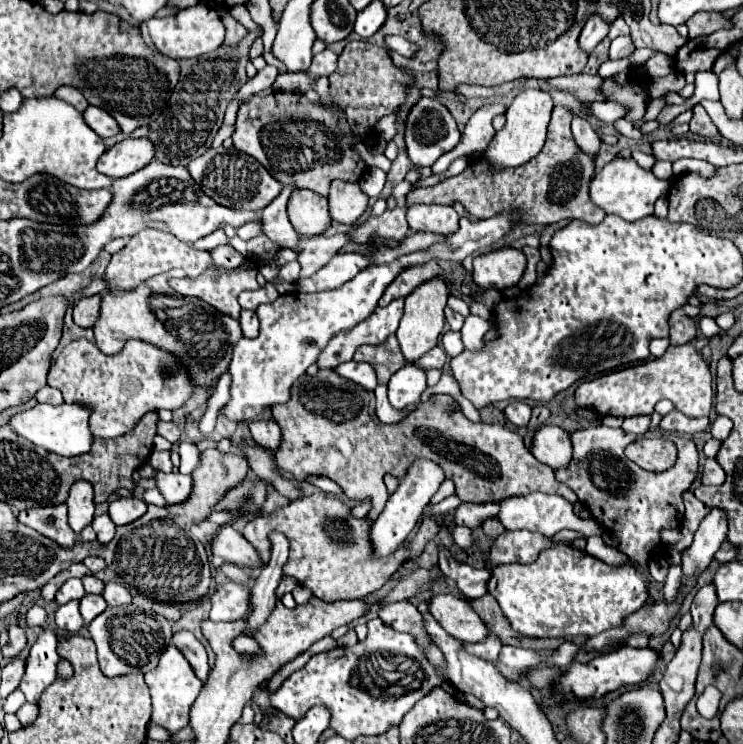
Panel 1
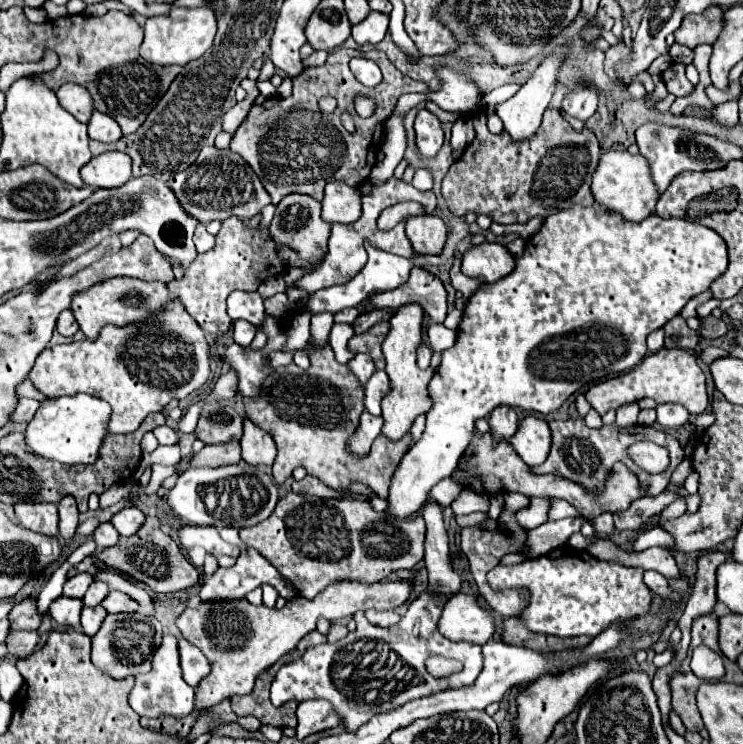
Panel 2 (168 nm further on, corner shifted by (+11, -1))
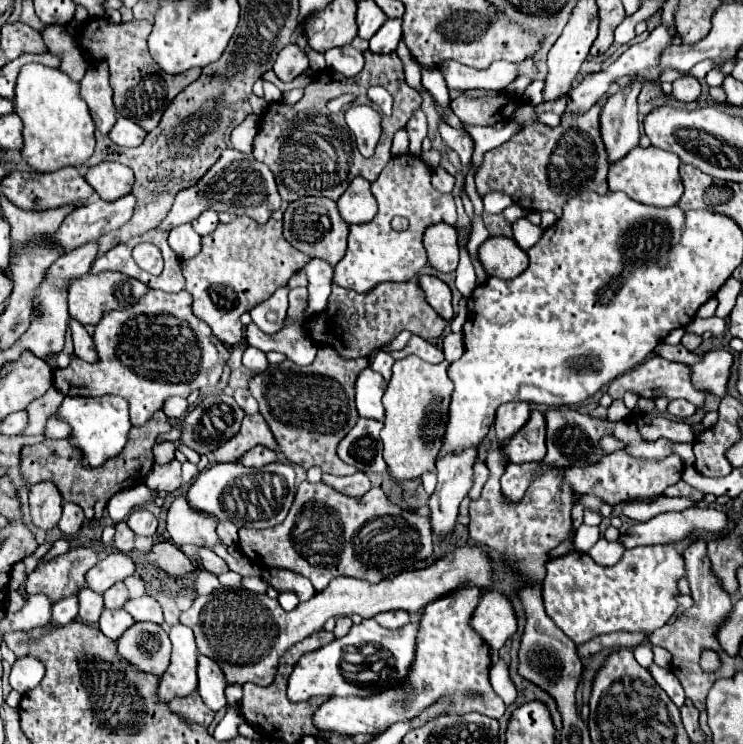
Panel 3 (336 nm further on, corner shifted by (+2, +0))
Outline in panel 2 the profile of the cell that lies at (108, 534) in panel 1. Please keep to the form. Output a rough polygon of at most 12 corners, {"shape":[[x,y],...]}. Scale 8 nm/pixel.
{"shape":[[100,523],[94,531],[98,547],[118,543],[118,531],[112,523]]}

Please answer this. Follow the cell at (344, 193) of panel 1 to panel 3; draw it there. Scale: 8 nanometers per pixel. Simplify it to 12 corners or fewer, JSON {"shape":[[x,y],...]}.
{"shape":[[355,178],[337,200],[349,224],[377,214],[377,200],[365,178]]}

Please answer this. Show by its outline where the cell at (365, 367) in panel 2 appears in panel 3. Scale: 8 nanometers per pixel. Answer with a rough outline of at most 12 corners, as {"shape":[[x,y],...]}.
{"shape":[[379,352],[371,370],[379,372],[385,380],[391,378],[395,362],[391,354]]}

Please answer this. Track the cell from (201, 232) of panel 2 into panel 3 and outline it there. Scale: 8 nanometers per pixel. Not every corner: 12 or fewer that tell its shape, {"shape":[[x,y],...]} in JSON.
{"shape":[[217,212],[201,214],[191,222],[199,236],[207,236],[219,218]]}

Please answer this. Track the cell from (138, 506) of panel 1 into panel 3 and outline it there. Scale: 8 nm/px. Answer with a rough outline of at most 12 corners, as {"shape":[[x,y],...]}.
{"shape":[[133,510],[127,526],[137,536],[153,536],[157,518],[149,510]]}

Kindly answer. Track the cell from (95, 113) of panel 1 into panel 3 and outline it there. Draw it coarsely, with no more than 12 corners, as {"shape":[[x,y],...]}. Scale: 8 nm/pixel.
{"shape":[[119,118],[109,138],[117,146],[139,146],[145,130],[129,118]]}

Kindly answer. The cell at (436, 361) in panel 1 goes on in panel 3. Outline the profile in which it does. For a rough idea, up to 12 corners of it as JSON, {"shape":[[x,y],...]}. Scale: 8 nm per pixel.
{"shape":[[413,336],[403,350],[391,352],[395,360],[409,354],[429,364],[445,360],[441,348]]}

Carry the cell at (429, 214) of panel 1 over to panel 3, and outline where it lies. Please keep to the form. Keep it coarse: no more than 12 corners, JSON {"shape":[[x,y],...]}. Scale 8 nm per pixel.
{"shape":[[435,224],[425,230],[429,266],[453,272],[459,264],[457,232]]}

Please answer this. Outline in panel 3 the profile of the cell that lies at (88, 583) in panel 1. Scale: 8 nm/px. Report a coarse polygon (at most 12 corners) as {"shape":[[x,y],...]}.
{"shape":[[123,582],[111,586],[103,594],[105,608],[117,610],[129,600]]}

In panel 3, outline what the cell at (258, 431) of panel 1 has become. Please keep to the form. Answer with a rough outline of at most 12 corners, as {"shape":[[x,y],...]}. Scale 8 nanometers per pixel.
{"shape":[[257,446],[241,456],[249,468],[271,464],[277,454],[265,446]]}

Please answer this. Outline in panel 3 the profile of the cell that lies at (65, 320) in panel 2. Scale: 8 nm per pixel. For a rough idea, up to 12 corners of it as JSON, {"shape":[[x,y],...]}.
{"shape":[[71,320],[75,356],[97,362],[97,350],[87,330]]}

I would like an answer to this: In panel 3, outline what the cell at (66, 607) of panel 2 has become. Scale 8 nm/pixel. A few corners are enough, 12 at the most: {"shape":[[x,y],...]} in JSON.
{"shape":[[83,588],[79,592],[79,618],[97,624],[103,596]]}

